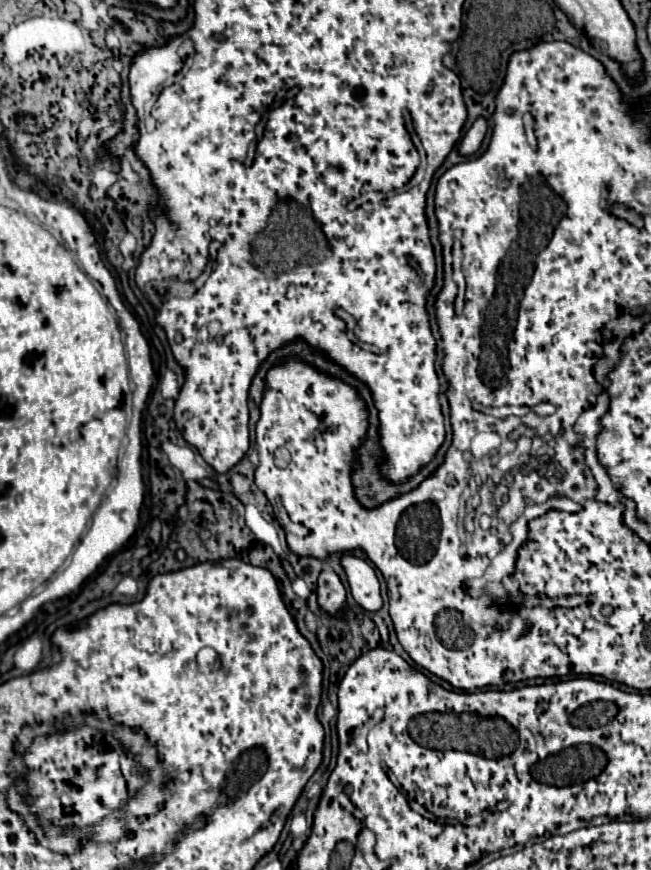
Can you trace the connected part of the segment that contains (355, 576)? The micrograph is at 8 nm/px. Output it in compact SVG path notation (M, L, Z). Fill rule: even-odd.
M344 554L340 558L340 564L346 572L354 600L368 612L380 610L382 596L380 596L380 582L376 578L374 568L364 558L356 558L352 554Z

